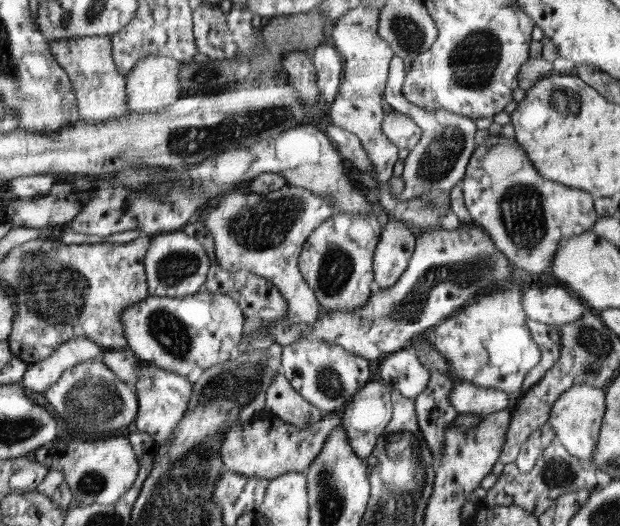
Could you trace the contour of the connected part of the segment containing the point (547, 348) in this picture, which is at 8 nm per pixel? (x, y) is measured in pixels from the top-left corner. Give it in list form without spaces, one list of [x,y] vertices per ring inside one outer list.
[[[534,322],[530,324],[530,333],[534,338],[541,352],[540,361],[525,375],[521,390],[530,390],[541,377],[549,371],[551,366],[555,365],[561,353],[561,336],[560,330],[555,325]]]

